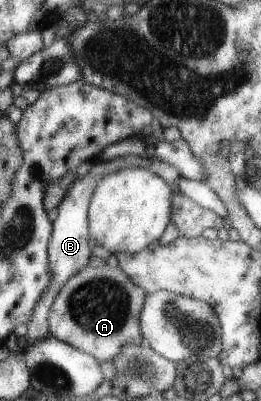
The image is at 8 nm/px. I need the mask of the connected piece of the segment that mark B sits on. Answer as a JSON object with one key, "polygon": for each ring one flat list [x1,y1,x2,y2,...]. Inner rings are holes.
{"polygon":[[122,155,107,161,94,162,90,171,85,174,83,178,77,177,74,179,74,182,71,182,60,204,57,206,58,215,53,221,53,229,49,240,49,263,51,264,51,272,53,272,51,284,49,285,49,290,43,295,38,308,35,309,33,318,30,320,30,323,27,324,28,332,26,332,25,337,28,338,28,341,36,342,51,335,48,317,56,295,60,292,61,286,69,278,72,278,72,275,75,275,81,268,84,268,92,257,91,252,94,244,92,243,89,233,88,211,90,199,93,198,93,192,97,188,98,183,101,179,104,179,106,175,112,175,115,172,130,167,148,169,153,173,157,173,159,177,162,177,171,185,174,185,176,189,178,179,182,176,173,164,162,160,160,157,151,155]]}

